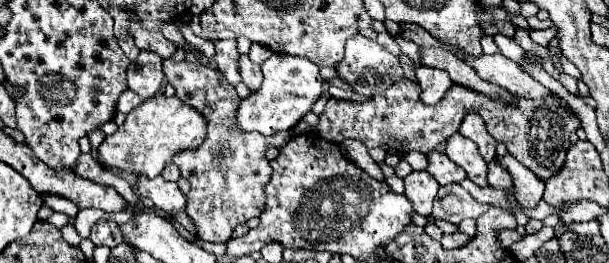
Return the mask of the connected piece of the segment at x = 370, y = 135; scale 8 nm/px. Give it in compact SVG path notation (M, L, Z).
M402 79L390 89L376 93L370 101L344 101L344 125L318 123L316 133L332 143L342 143L344 139L358 139L370 149L382 147L384 151L396 155L404 155L408 151L428 153L438 145L446 143L448 137L458 133L460 123L468 113L478 113L484 119L488 133L496 141L502 141L508 153L512 153L512 157L516 157L540 179L552 177L562 167L566 151L570 147L570 133L582 127L580 117L560 97L556 101L532 101L526 97L516 97L514 103L502 103L488 95L476 93L474 89L452 85L440 103L424 105L420 101L420 85Z

